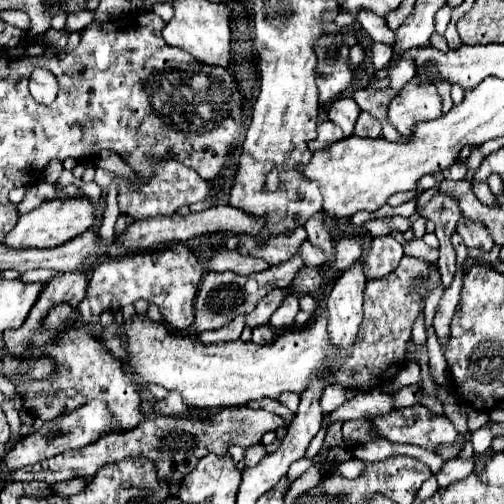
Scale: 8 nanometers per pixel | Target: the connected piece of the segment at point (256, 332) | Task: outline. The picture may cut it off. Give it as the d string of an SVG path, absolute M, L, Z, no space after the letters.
M257 326L253 328L253 342L255 344L271 344L273 342L273 330L271 326Z

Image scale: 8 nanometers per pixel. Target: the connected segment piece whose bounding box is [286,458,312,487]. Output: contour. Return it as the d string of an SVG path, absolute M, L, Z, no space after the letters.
M301 458L293 462L290 465L289 470L286 474L289 480L289 487L291 486L293 481L295 481L298 477L301 476L301 473L306 472L311 466L312 466L312 461L306 458Z

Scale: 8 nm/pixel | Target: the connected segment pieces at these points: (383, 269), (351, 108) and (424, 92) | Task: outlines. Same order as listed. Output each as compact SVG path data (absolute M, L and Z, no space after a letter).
M375 236L365 256L365 276L383 278L393 272L403 258L403 248L391 236Z
M339 98L329 108L329 120L335 122L343 130L345 136L351 136L359 112L361 112L361 108L357 106L357 102L353 98Z
M415 76L389 104L389 120L401 132L413 128L421 120L433 120L443 116L443 100L433 82L423 82Z

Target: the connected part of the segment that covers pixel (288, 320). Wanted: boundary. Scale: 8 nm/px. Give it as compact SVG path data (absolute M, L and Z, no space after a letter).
M289 294L289 296L285 298L285 302L277 308L277 312L273 312L269 324L271 324L273 328L277 328L277 330L279 330L279 328L285 328L285 326L291 326L293 320L295 320L295 316L297 316L297 312L299 312L297 296L295 296L295 294Z

